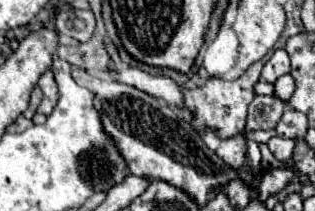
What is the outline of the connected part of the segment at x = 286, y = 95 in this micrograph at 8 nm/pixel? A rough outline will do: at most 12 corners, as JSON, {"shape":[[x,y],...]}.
{"shape":[[289,74],[275,80],[275,92],[287,104],[295,92],[295,80]]}

